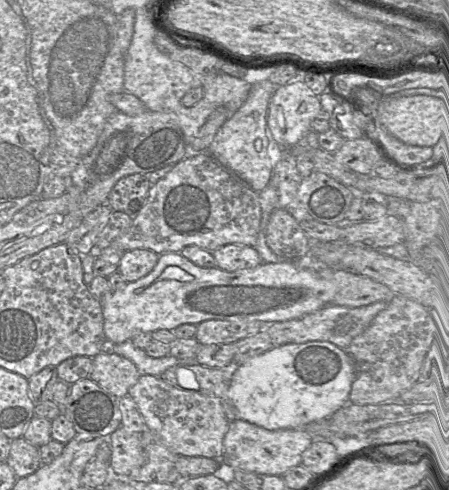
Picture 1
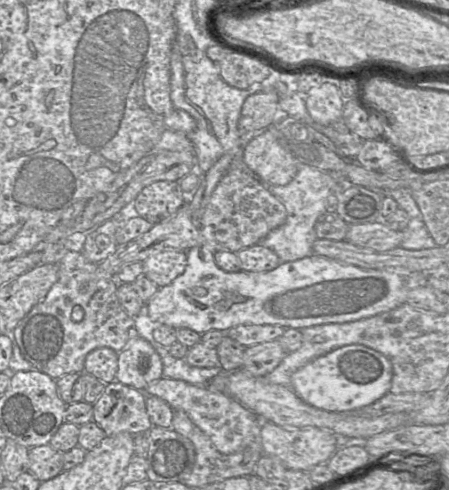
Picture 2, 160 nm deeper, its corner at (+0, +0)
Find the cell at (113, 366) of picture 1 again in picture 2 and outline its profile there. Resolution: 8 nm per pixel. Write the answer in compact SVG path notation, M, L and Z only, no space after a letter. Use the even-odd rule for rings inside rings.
M139 337L118 352L115 381L143 391L161 378L163 378L161 357L147 340Z

